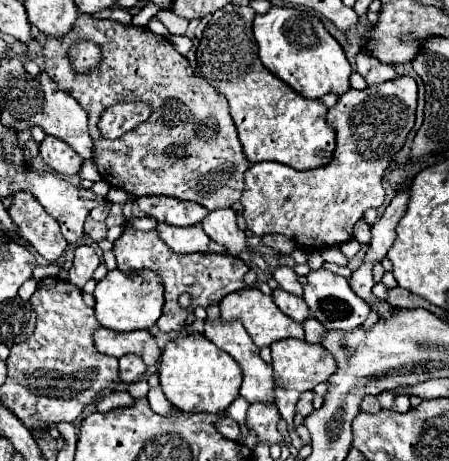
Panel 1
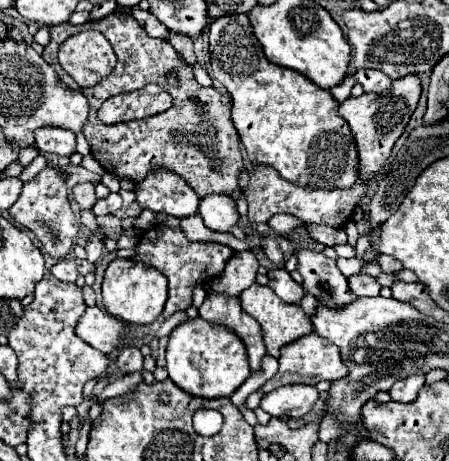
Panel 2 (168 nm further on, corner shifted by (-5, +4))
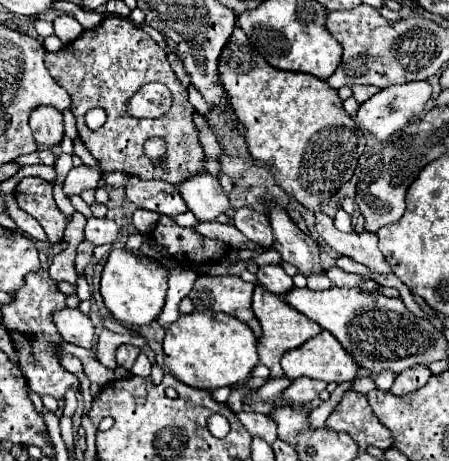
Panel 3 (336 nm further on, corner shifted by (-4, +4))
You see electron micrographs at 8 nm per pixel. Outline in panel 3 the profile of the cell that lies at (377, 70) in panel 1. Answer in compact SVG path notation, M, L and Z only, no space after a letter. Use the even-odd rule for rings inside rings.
M359 86L353 90L353 98L357 100L357 104L363 104L367 102L367 98L371 98L373 94L377 94L379 88L371 88L371 86Z

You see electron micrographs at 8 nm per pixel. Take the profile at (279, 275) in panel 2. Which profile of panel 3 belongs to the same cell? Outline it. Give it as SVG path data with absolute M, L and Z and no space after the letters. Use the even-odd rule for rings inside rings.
M267 264L267 266L259 266L257 270L257 282L267 288L269 292L281 296L285 292L289 292L293 288L293 280L291 276L279 266L279 264Z

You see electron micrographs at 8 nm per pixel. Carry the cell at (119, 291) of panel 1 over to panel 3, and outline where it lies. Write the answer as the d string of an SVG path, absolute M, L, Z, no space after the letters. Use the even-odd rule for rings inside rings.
M115 248L101 276L101 296L109 312L115 320L125 322L125 326L145 326L157 320L159 312L163 310L165 296L167 296L167 268L157 260L137 256L127 248Z

